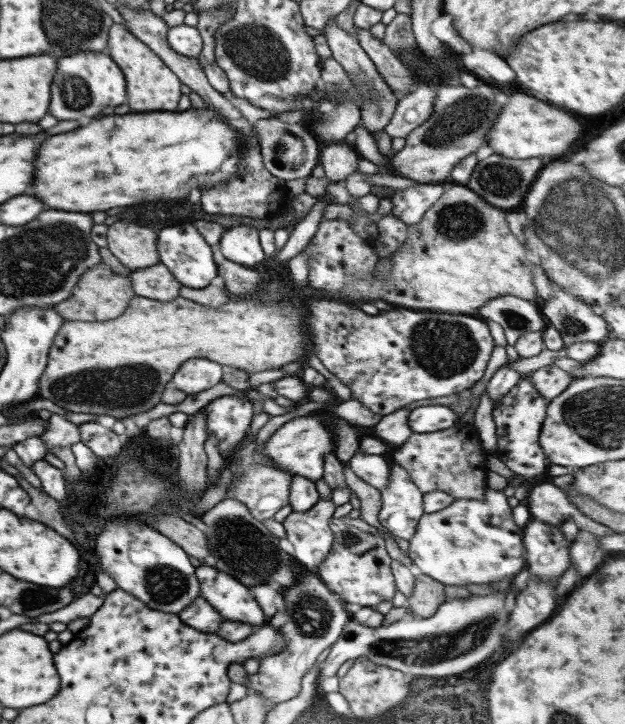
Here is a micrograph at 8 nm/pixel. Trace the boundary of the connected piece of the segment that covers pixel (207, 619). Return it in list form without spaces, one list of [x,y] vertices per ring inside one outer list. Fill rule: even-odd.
[[[201,596],[182,612],[179,612],[178,616],[184,624],[205,633],[215,633],[224,620],[223,616]]]

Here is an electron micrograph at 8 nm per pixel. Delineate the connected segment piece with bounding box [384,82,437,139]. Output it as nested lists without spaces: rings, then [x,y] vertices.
[[[425,82],[418,83],[416,88],[415,91],[403,95],[399,99],[395,113],[384,129],[384,132],[392,139],[406,139],[406,136],[409,136],[412,130],[417,129],[417,126],[420,126],[432,116],[436,89]]]

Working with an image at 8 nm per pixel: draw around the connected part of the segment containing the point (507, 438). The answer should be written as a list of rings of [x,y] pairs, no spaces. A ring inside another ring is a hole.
[[[522,375],[518,384],[498,399],[492,411],[496,425],[497,449],[494,452],[520,480],[534,478],[545,472],[547,456],[539,443],[540,431],[546,416],[549,400],[532,384],[530,375]]]

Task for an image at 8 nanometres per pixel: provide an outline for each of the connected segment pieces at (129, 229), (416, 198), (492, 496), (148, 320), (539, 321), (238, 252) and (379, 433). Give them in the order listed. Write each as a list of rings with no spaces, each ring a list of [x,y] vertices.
[[[116,222],[108,228],[109,251],[130,271],[160,263],[156,247],[157,234],[150,228]]]
[[[417,183],[404,190],[396,190],[391,197],[391,214],[404,224],[418,224],[424,213],[442,196],[446,185],[440,183]]]
[[[486,489],[484,501],[455,500],[447,508],[424,513],[409,541],[409,557],[443,585],[504,583],[504,578],[526,567],[523,529],[516,525],[504,491]]]
[[[267,278],[264,282],[264,287],[254,294],[247,294],[247,296],[230,295],[230,299],[226,304],[220,308],[210,308],[209,306],[202,306],[197,302],[188,300],[182,296],[171,300],[170,302],[160,302],[144,298],[143,296],[135,295],[130,301],[129,307],[122,313],[122,316],[112,320],[96,321],[96,322],[82,322],[82,321],[64,321],[57,335],[54,337],[51,344],[47,365],[44,374],[39,378],[39,394],[42,399],[51,400],[54,404],[65,408],[73,413],[84,412],[88,414],[106,414],[106,416],[114,416],[114,418],[125,418],[126,416],[134,416],[142,412],[148,412],[151,408],[160,404],[162,400],[162,392],[166,388],[166,384],[170,382],[173,374],[178,370],[178,367],[186,360],[190,359],[208,359],[218,364],[226,364],[228,366],[236,367],[244,370],[248,374],[254,372],[262,372],[262,370],[279,369],[285,364],[293,363],[298,360],[300,356],[308,354],[312,351],[311,335],[308,331],[307,314],[305,314],[305,307],[302,304],[303,297],[311,294],[308,288],[298,292],[293,288],[293,291],[287,292],[288,288],[282,288],[282,284],[278,280],[270,280]]]
[[[510,294],[497,296],[492,300],[488,300],[488,304],[483,304],[478,312],[480,318],[493,320],[502,326],[508,345],[514,345],[515,342],[527,332],[543,332],[546,329],[546,324],[544,323],[542,315],[537,303]]]
[[[238,225],[226,229],[220,246],[228,260],[247,267],[252,268],[266,258],[261,247],[259,230],[249,225]]]
[[[402,407],[390,414],[383,415],[375,424],[375,437],[383,440],[393,450],[404,444],[413,433],[413,430],[408,424],[410,411]]]

